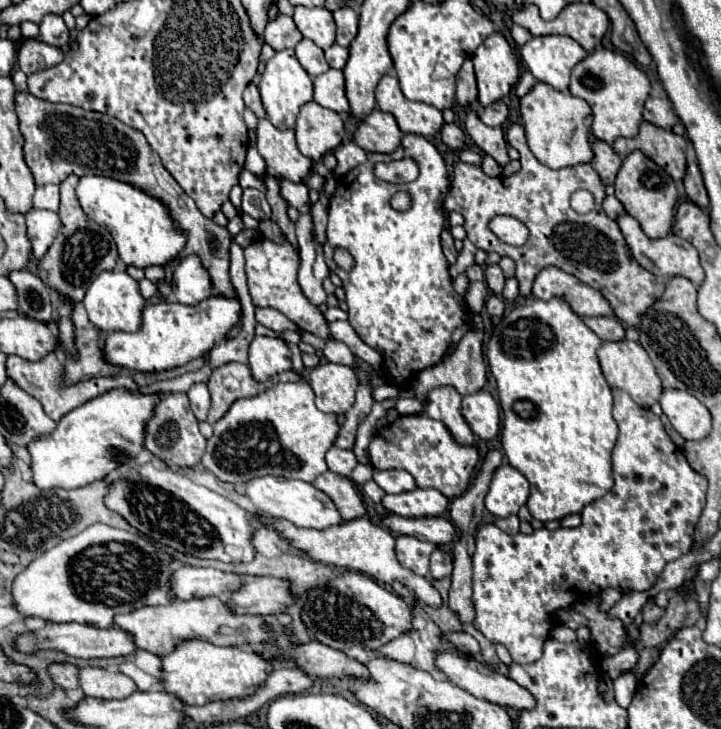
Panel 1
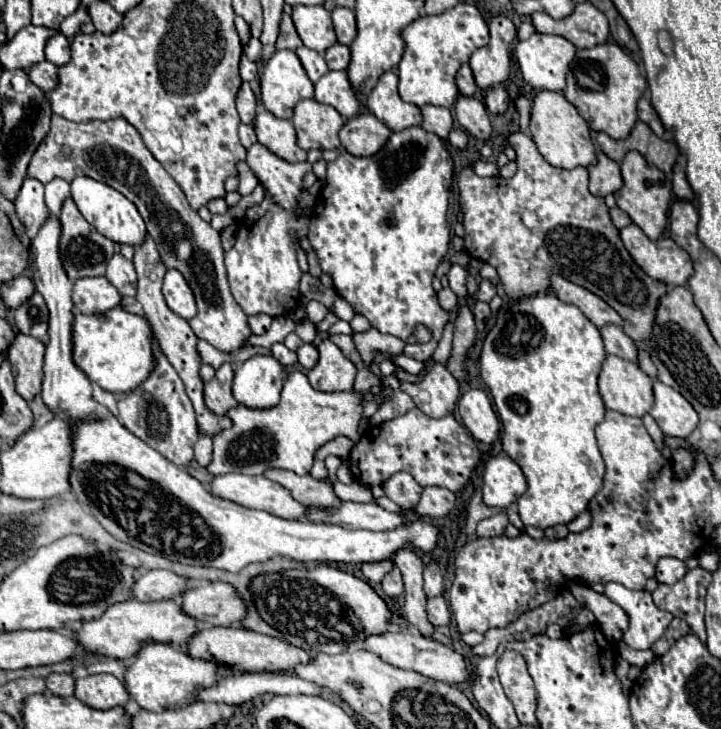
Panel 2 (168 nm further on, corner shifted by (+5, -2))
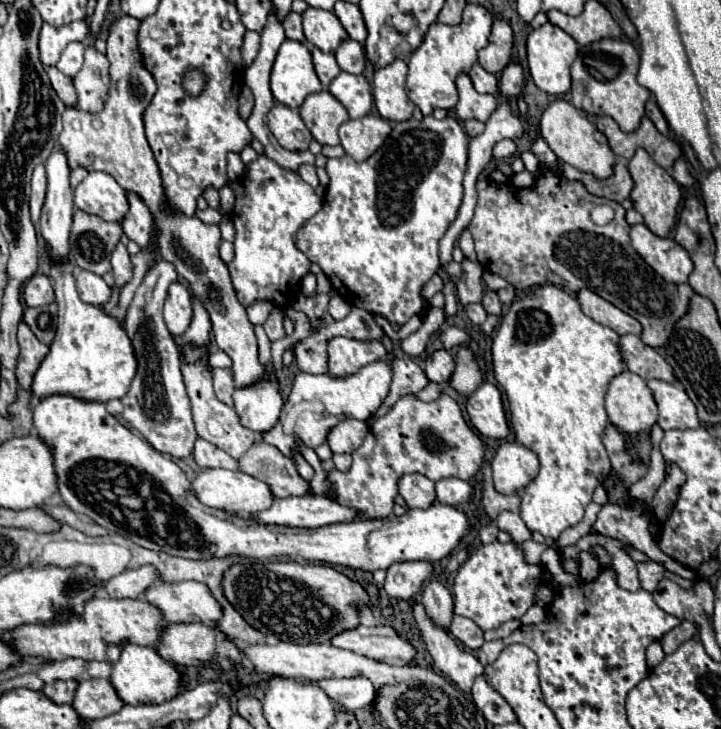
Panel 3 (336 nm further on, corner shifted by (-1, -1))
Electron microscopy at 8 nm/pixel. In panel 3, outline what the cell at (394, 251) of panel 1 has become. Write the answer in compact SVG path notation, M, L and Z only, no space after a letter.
M426 116L420 122L410 118L396 122L382 148L368 160L358 164L348 154L328 160L326 172L330 184L324 194L324 206L298 232L296 244L322 268L332 288L346 298L350 306L380 314L398 326L404 326L412 316L420 316L428 310L430 304L424 300L422 288L440 268L438 242L454 222L462 202L462 178L468 156L466 140L464 128L452 116L444 120Z

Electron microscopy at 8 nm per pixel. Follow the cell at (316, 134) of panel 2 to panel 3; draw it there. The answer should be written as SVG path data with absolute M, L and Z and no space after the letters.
M328 90L310 94L300 106L300 116L314 140L318 140L322 146L340 144L338 128L348 120L348 112Z

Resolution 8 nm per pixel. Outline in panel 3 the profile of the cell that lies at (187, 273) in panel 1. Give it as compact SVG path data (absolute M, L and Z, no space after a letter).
M174 282L170 286L166 302L164 302L164 322L172 336L182 336L186 332L186 326L190 326L190 318L194 316L192 308L192 296L184 282Z

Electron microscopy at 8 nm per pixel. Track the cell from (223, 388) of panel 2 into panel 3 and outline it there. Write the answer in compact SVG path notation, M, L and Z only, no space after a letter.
M214 368L212 370L214 376L214 394L218 400L222 400L224 404L232 406L232 392L234 392L234 376L230 368Z

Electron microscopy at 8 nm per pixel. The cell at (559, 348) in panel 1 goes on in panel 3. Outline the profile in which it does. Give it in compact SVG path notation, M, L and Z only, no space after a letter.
M552 284L536 286L528 296L512 302L510 310L504 314L492 342L492 370L496 382L508 396L510 422L516 440L534 450L540 460L538 476L520 494L520 516L532 532L556 540L562 530L584 518L584 510L590 504L596 486L602 482L602 474L610 472L610 460L600 436L608 424L604 410L608 382L626 370L618 350L618 334L588 318L580 310L578 300L564 290Z

